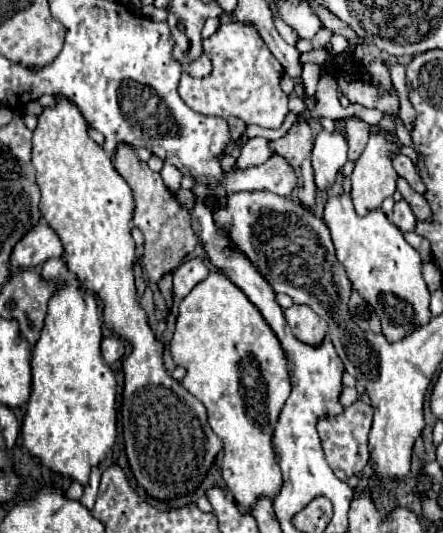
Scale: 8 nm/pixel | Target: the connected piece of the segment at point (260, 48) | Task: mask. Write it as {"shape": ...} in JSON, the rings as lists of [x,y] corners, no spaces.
{"shape":[[[223,23],[213,37],[203,41],[203,51],[213,63],[213,73],[203,79],[183,73],[179,81],[179,95],[193,111],[207,117],[235,115],[247,125],[265,129],[279,129],[283,125],[289,113],[287,95],[279,87],[283,67],[253,27],[245,23]]]}

